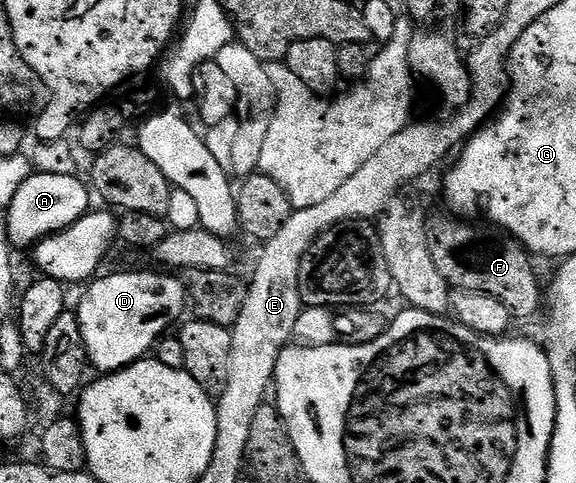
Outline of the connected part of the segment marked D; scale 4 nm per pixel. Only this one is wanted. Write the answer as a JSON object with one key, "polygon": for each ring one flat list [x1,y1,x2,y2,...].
{"polygon":[[120,271,117,275,101,274,87,284,88,292,85,293,80,307,78,306,80,328,84,343,88,347,91,366,97,367,100,373,121,371,123,367,128,367,136,360,145,358,165,334,163,331,171,323,179,324,185,318,184,310,187,312,190,307,188,290,182,279,174,279,170,276,173,274,170,273,164,274,168,275,155,275,152,271]]}

